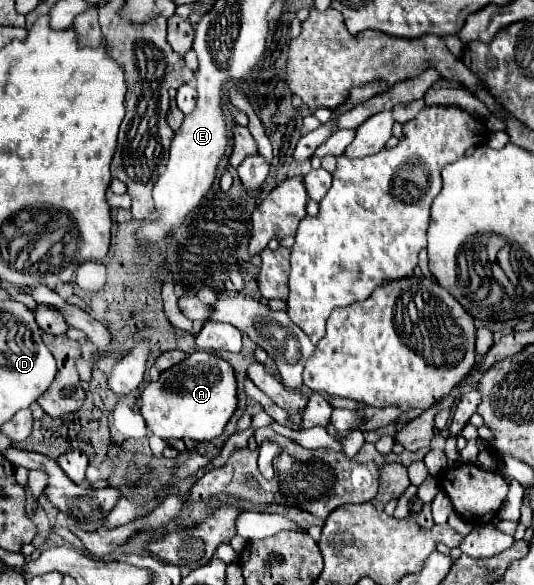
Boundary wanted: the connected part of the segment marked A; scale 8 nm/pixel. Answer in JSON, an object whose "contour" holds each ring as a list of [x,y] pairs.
{"contour":[[[194,352],[180,364],[164,370],[158,380],[148,382],[138,400],[140,416],[158,438],[208,442],[222,434],[236,410],[236,378],[230,364],[222,358],[210,352]]]}

